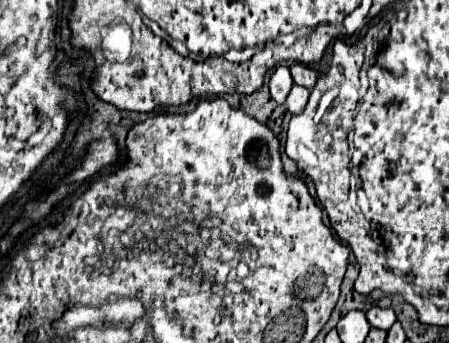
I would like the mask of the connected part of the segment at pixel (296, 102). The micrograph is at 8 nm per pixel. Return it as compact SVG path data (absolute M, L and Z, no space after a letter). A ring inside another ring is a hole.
M293 85L289 97L287 97L287 109L297 115L297 113L303 113L305 107L307 107L307 99L309 99L309 89L307 87L301 87L301 85Z

